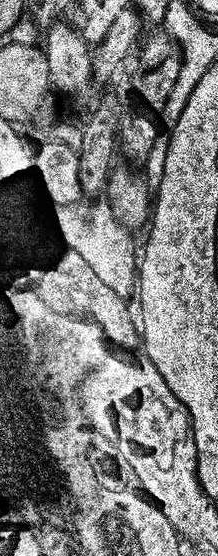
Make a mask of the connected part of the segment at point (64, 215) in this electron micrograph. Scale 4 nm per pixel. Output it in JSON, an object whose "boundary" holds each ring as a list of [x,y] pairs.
{"boundary":[[[79,202],[76,204],[60,204],[53,209],[54,224],[58,227],[58,236],[63,240],[66,248],[76,250],[88,261],[89,268],[97,274],[100,282],[108,285],[112,294],[123,298],[135,295],[138,286],[139,249],[134,248],[131,229],[118,221],[116,214],[112,214],[109,203]]]}

